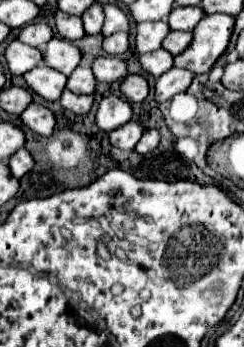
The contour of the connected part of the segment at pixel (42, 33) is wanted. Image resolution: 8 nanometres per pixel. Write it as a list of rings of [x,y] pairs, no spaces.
[[[37,21],[37,23],[31,23],[31,25],[23,27],[17,39],[21,43],[27,43],[31,47],[41,49],[41,47],[45,47],[53,39],[53,29],[45,21]]]

